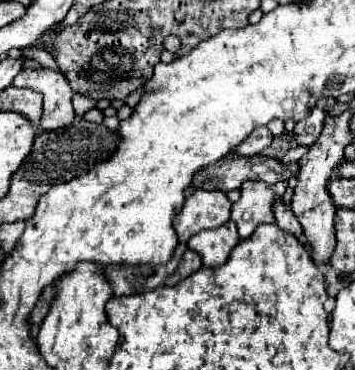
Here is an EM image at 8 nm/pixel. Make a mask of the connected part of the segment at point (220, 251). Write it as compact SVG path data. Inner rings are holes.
M230 220L216 230L200 230L188 240L188 248L202 256L204 266L222 266L238 242L236 224Z

